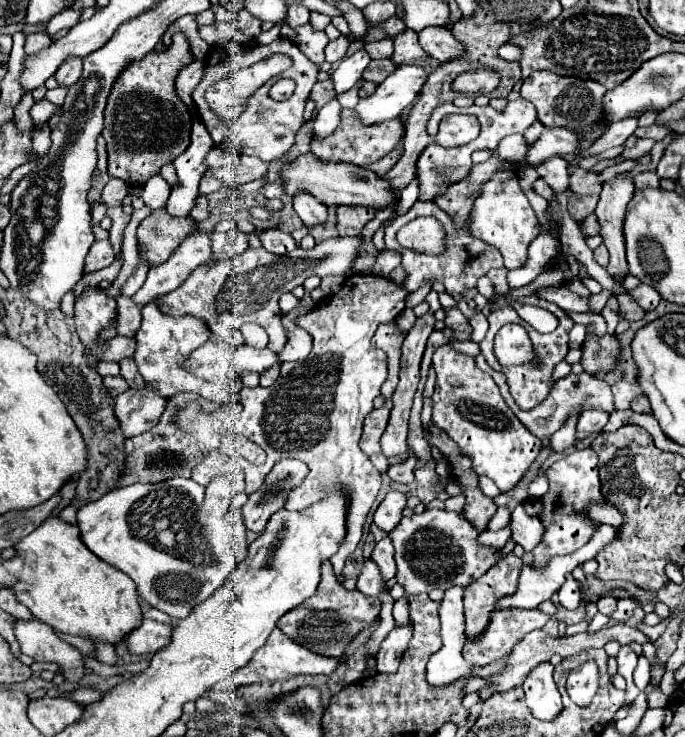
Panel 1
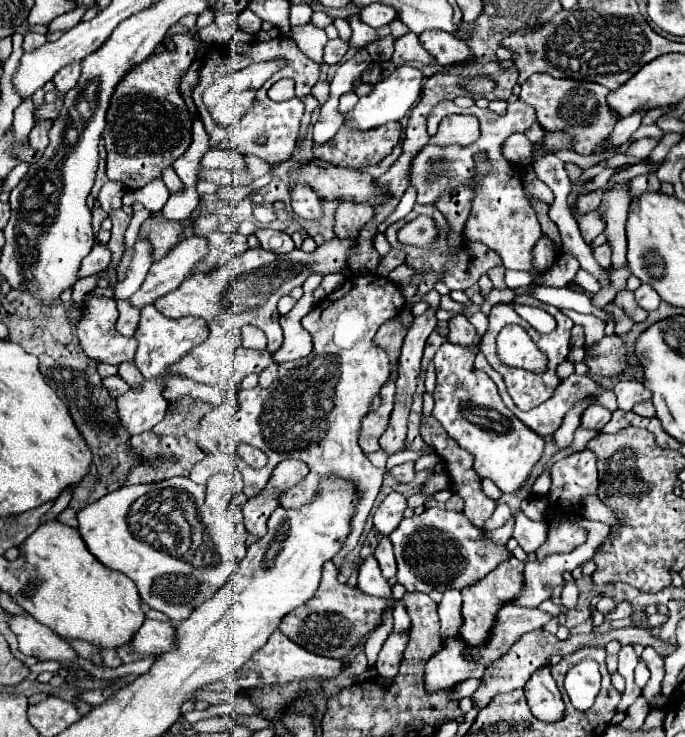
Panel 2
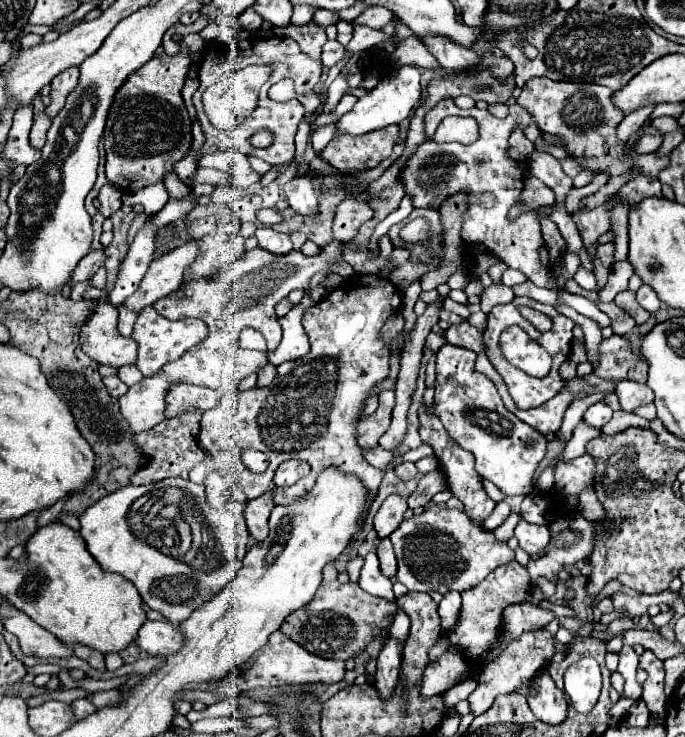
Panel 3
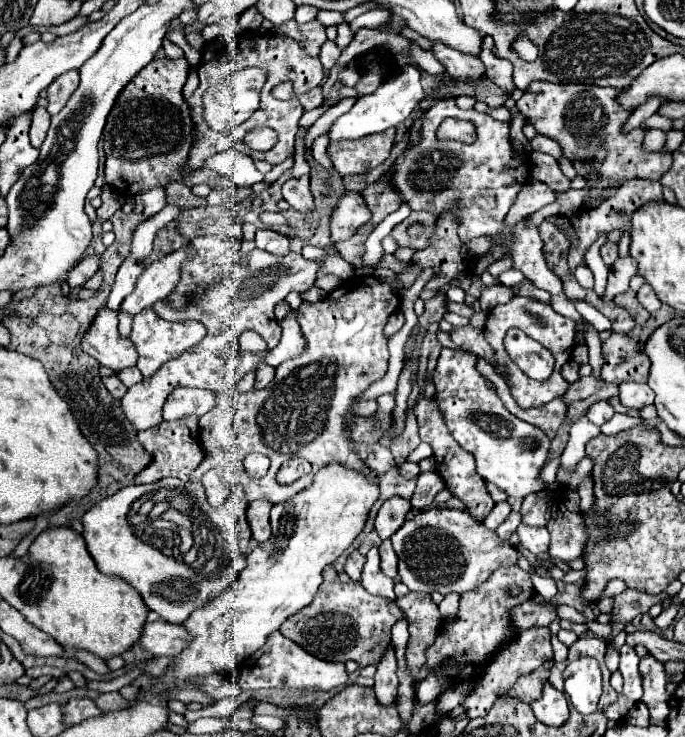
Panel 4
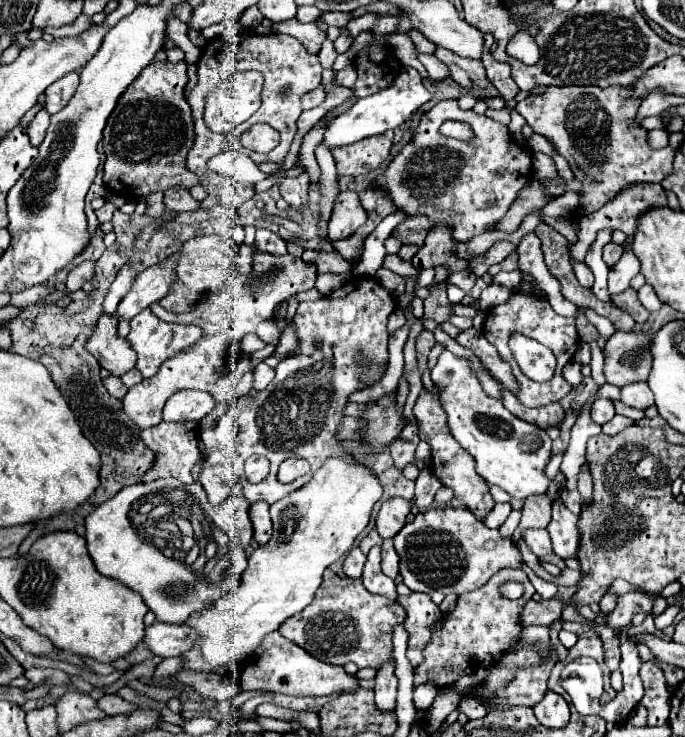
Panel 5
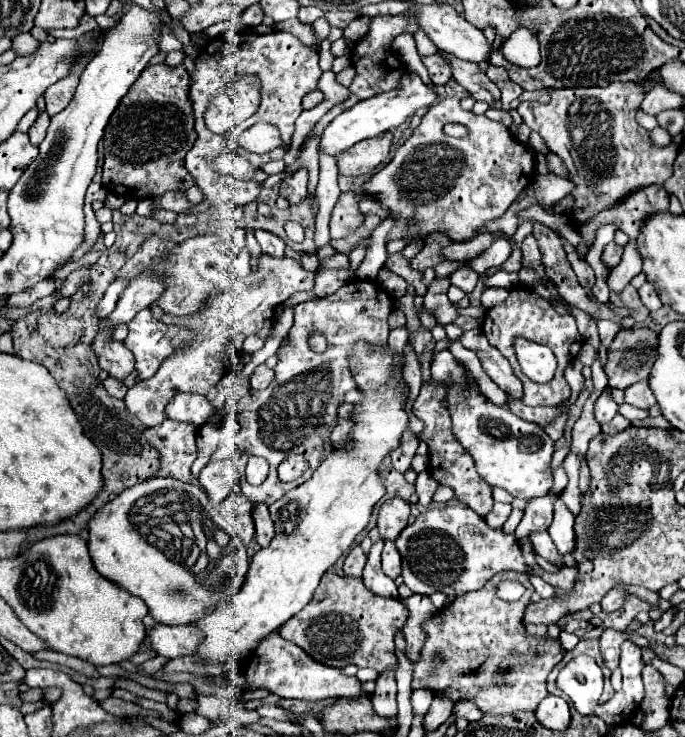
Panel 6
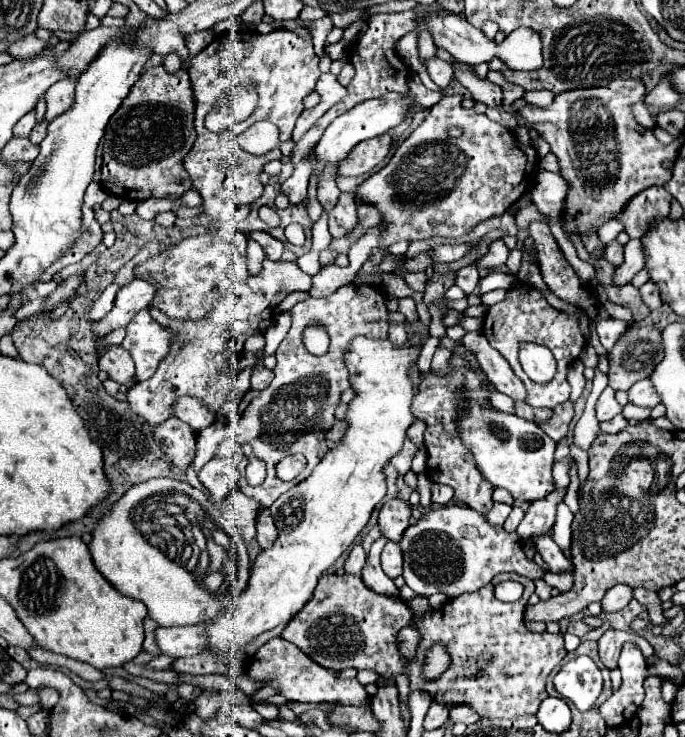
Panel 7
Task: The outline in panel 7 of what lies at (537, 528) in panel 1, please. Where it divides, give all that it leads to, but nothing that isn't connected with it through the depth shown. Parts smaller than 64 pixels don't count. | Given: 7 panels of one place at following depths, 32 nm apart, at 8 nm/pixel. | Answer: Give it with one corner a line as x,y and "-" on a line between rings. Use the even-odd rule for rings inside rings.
540,534
534,538
534,544
542,556
542,560
548,564
550,572
570,572
572,564
568,562
568,558
562,554
562,550
558,548
558,544
548,538
546,534

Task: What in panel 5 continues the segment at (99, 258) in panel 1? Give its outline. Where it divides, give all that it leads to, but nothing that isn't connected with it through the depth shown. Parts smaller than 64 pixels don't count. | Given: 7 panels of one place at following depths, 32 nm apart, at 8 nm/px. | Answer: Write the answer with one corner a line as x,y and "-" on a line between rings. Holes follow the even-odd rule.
82,262
78,268
74,268
68,274
68,278
66,278
66,294
72,294
72,292
80,290
84,282
92,280
92,268
94,268
94,262

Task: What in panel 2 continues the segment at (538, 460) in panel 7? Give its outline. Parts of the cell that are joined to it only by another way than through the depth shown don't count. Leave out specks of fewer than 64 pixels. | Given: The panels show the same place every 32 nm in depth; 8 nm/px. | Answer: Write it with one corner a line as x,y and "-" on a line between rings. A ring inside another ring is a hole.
450,342
438,348
434,356
436,404
432,414
448,436
474,456
474,470
480,478
490,478
504,494
516,494
526,484
534,464
542,458
544,440
502,404
496,384
474,368
474,356
474,352

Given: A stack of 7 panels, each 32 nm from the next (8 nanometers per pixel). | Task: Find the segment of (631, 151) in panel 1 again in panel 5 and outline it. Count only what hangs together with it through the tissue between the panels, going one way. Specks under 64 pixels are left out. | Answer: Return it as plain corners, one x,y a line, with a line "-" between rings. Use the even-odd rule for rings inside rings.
666,129
651,130
648,132
647,140
651,148
664,148
668,146
668,132

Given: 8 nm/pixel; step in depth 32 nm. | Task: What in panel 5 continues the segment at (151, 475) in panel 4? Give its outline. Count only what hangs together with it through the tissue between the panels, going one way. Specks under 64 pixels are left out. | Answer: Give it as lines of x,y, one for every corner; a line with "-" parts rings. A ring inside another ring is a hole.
160,422
158,426
142,430
142,440
150,450
156,452
156,468
146,472
142,482
150,482
156,478
178,478
180,482
192,482
192,466
200,460
200,450
198,450
198,424
194,422

